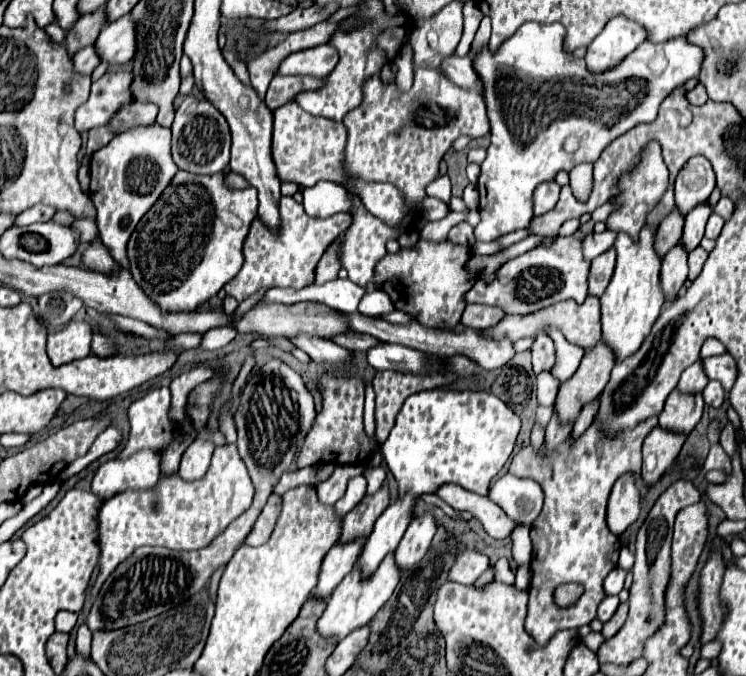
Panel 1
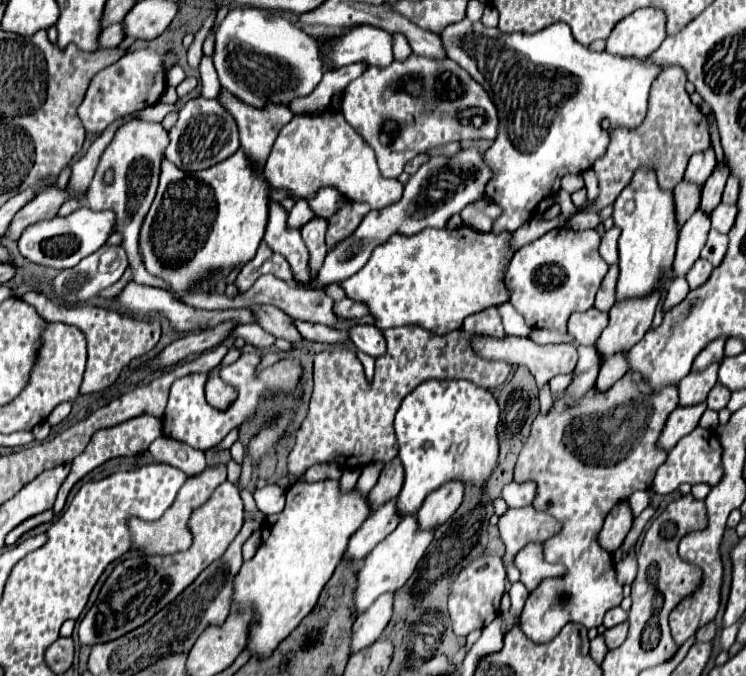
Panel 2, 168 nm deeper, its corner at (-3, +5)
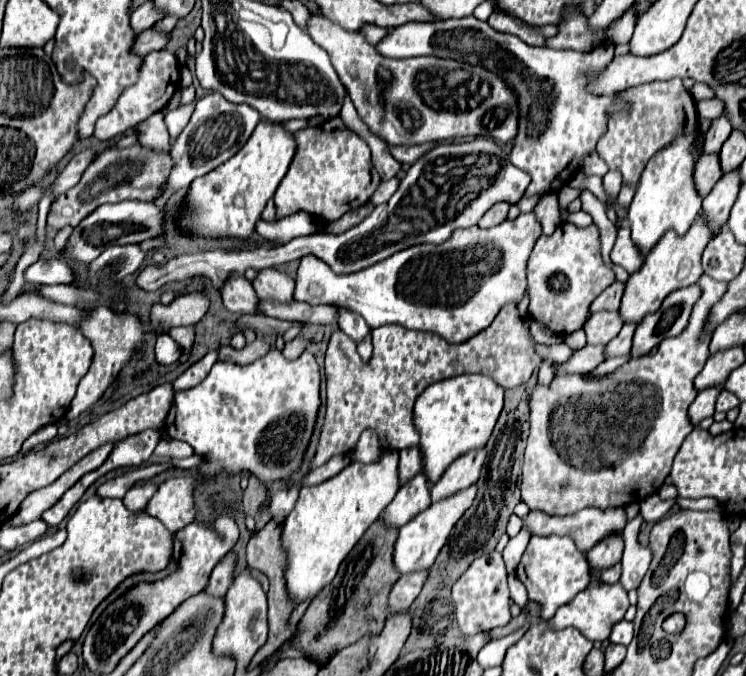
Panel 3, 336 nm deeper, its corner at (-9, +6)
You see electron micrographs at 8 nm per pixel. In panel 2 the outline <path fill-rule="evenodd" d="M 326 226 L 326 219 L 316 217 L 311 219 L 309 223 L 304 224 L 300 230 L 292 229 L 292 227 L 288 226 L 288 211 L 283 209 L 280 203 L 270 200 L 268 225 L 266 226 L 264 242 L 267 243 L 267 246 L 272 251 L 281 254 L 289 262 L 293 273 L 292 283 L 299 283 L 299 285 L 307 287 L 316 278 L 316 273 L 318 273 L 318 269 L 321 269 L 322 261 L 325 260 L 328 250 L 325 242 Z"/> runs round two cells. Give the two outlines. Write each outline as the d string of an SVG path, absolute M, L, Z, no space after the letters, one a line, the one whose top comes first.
M270 200L268 225L264 242L275 253L281 254L292 269L292 283L311 285L316 274L309 268L309 250L302 240L300 230L288 226L288 211L280 203Z
M316 217L300 229L302 240L306 249L309 250L309 268L314 274L318 273L318 269L321 269L322 261L325 260L328 250L325 242L326 226L326 219Z

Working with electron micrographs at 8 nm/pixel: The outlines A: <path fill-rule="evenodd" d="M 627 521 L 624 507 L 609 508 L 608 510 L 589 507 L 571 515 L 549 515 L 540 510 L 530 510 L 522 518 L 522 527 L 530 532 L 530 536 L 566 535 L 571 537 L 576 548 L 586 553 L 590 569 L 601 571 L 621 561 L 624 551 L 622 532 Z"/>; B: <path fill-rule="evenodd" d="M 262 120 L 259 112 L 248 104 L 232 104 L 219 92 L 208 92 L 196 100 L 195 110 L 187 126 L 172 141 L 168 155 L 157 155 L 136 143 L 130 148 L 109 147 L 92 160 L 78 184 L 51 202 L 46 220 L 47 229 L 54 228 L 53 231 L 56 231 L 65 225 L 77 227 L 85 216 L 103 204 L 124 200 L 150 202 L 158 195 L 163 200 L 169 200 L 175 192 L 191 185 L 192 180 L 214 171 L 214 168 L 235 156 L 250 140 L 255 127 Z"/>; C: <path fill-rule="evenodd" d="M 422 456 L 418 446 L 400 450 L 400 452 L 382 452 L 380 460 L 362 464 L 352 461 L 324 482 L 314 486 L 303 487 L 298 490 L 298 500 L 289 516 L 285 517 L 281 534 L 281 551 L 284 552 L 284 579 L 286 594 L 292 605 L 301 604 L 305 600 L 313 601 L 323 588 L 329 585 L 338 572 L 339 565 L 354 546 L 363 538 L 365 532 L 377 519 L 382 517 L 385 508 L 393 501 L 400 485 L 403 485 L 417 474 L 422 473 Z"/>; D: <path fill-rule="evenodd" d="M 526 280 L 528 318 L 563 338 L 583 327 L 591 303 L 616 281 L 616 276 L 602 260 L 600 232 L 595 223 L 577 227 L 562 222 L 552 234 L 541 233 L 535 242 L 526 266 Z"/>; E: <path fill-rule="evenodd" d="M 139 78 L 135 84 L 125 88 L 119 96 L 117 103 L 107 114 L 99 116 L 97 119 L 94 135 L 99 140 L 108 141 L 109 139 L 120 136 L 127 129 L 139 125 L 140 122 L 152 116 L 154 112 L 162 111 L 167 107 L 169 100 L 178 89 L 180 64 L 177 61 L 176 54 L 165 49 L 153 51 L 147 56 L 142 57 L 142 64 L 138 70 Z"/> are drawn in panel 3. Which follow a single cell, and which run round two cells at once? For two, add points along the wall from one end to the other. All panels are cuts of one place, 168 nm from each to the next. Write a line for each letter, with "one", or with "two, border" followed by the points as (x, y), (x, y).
A: two, border (621, 533), (617, 531), (606, 536), (586, 553)
B: two, border (169, 154), (171, 166), (166, 179), (162, 183), (159, 194)
C: two, border (398, 452), (397, 477), (400, 484)
D: one
E: one

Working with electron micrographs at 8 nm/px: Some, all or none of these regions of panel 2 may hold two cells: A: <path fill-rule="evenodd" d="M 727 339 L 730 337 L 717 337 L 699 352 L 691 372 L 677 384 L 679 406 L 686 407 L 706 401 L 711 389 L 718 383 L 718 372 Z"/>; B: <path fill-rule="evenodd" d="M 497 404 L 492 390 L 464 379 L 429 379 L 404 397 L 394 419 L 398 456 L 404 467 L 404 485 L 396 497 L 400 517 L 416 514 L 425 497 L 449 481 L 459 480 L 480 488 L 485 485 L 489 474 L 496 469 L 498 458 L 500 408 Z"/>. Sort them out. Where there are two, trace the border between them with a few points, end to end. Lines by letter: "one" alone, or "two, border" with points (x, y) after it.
A: two, border (721, 360), (713, 361), (705, 368), (692, 370)
B: one

